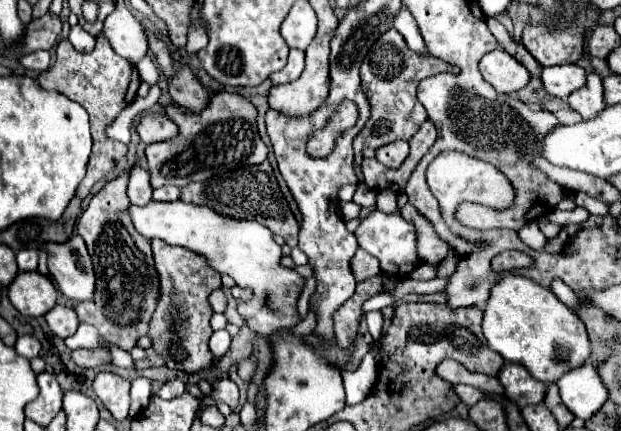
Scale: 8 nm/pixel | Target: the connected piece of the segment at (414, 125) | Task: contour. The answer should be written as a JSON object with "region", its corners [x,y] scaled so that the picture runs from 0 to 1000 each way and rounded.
{"region":[[[634,65],[622,70],[602,97],[602,107],[589,125],[583,158],[580,158],[583,209],[596,232],[599,269],[589,283],[586,302],[570,325],[570,353],[573,353],[576,381],[583,376],[583,343],[602,343],[605,348],[605,343],[622,339],[634,325],[660,325],[673,306],[673,297],[686,283],[689,265],[670,227],[670,204],[673,204],[676,186],[683,186],[696,172],[715,167],[715,162],[718,162],[718,153],[705,135],[663,121],[657,111],[654,93],[647,88],[647,79],[641,79]]]}

